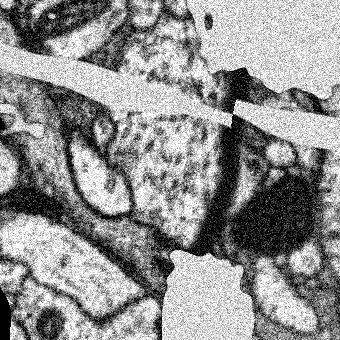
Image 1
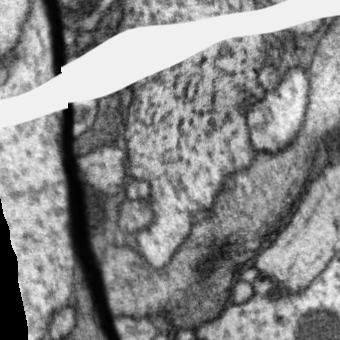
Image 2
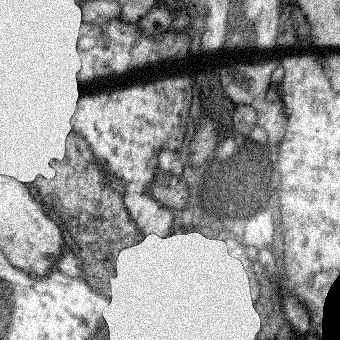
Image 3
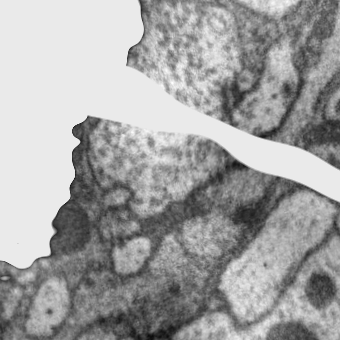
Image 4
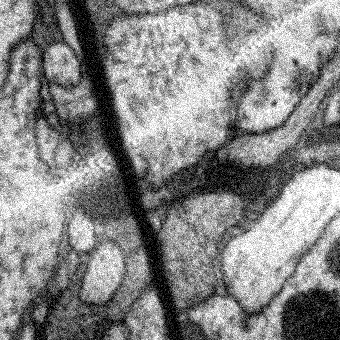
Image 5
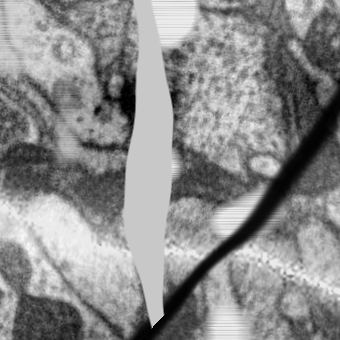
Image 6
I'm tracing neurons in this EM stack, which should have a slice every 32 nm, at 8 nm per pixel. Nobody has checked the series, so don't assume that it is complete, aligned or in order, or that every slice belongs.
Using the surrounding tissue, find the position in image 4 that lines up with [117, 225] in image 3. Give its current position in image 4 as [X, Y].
[165, 261]

